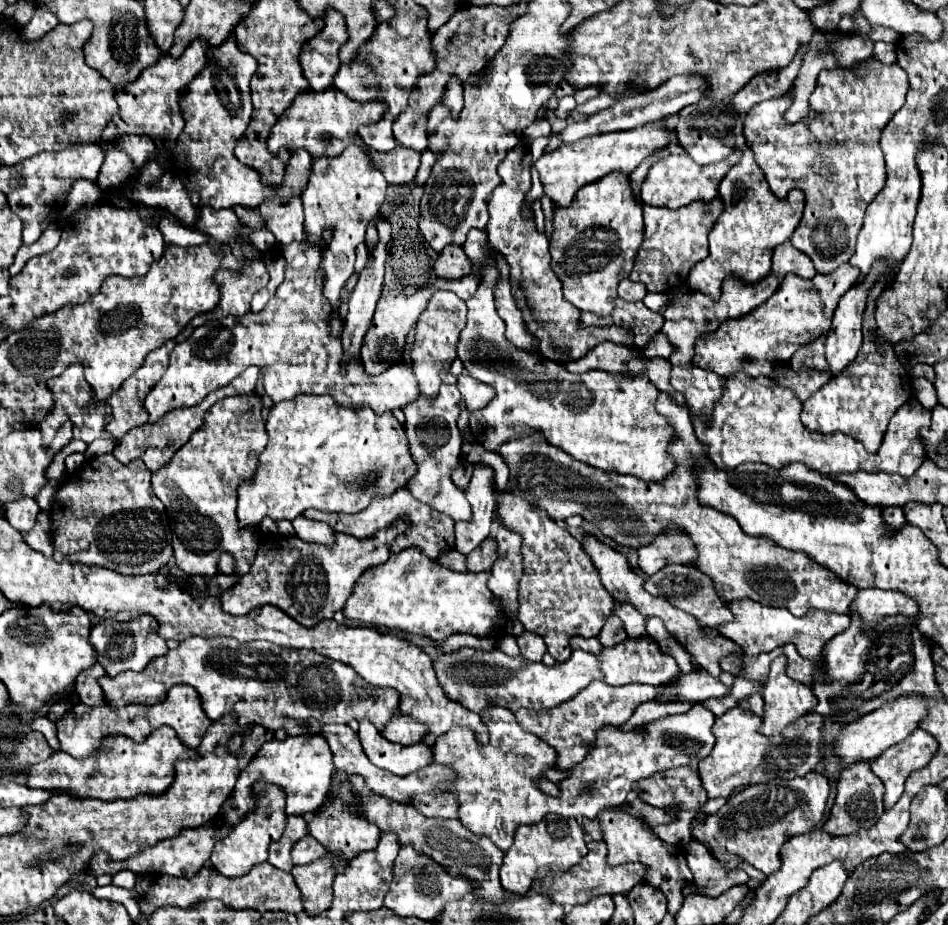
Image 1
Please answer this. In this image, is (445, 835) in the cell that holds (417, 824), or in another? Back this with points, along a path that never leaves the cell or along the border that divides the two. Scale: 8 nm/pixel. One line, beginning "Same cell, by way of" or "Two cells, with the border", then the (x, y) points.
Same cell, by way of (431, 833)

